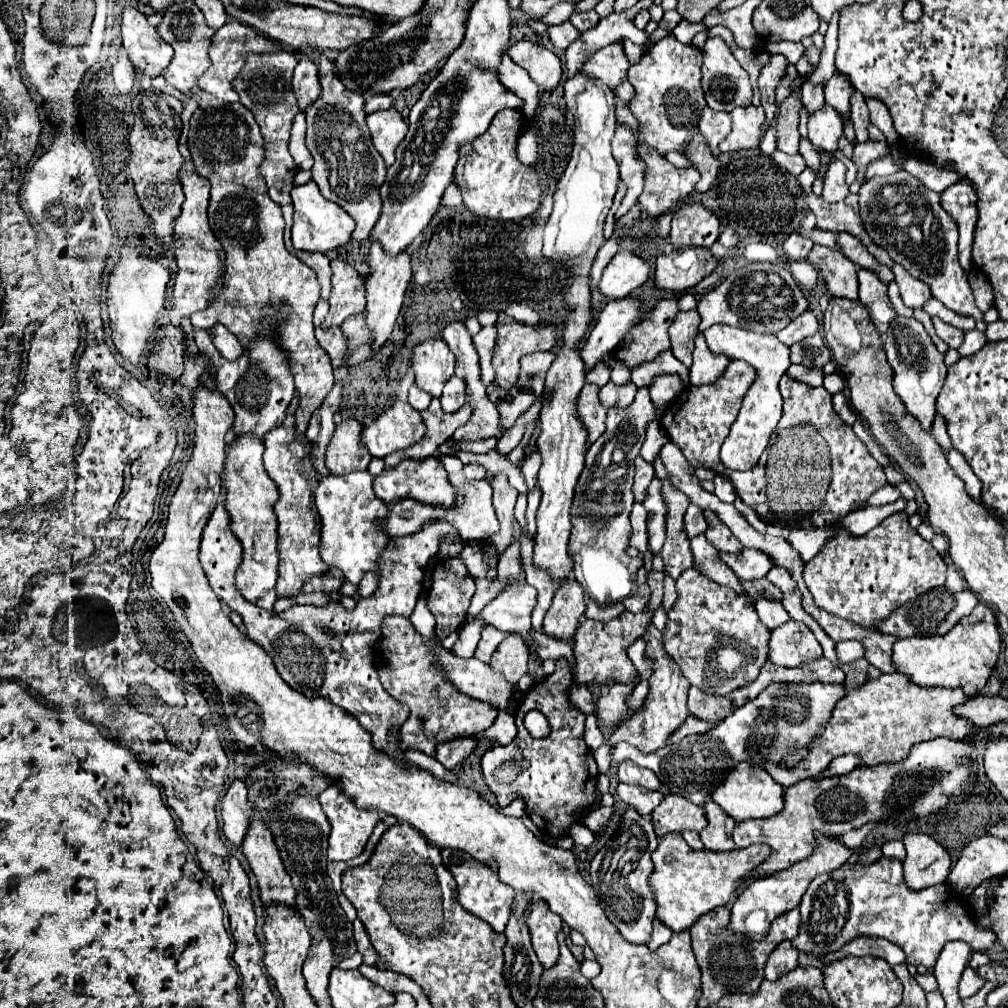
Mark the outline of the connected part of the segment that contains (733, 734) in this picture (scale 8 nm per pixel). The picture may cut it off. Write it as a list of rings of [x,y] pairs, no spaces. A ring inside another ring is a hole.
[[[770,684],[758,698],[748,700],[706,734],[688,736],[678,744],[668,744],[650,754],[642,754],[626,742],[616,744],[612,752],[612,766],[618,766],[624,760],[632,760],[638,766],[650,768],[662,780],[670,794],[684,796],[694,804],[704,804],[706,798],[710,798],[710,792],[722,782],[722,778],[734,768],[734,764],[742,760],[752,764],[762,764],[764,760],[784,760],[788,764],[798,764],[806,756],[808,742],[822,730],[836,702],[844,698],[844,694],[844,684]]]

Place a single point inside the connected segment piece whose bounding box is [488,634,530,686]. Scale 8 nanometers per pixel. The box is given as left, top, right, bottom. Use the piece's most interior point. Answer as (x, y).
(511, 657)

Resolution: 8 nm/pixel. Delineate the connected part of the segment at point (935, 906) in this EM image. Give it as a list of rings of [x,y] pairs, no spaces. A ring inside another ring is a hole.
[[[884,856],[870,866],[844,864],[830,874],[814,878],[800,902],[800,932],[792,946],[798,952],[824,958],[858,936],[886,938],[906,952],[908,964],[926,968],[936,964],[940,950],[950,940],[968,942],[980,952],[996,942],[994,932],[976,926],[974,918],[968,916],[966,900],[960,894],[942,890],[942,886],[914,892],[906,888],[902,862]]]

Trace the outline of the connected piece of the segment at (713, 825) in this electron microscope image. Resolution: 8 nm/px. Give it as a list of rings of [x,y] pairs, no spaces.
[[[706,802],[706,818],[708,826],[700,832],[700,838],[706,846],[706,850],[722,852],[722,850],[734,850],[736,844],[732,842],[732,830],[736,826],[734,818],[730,818],[716,802]]]

